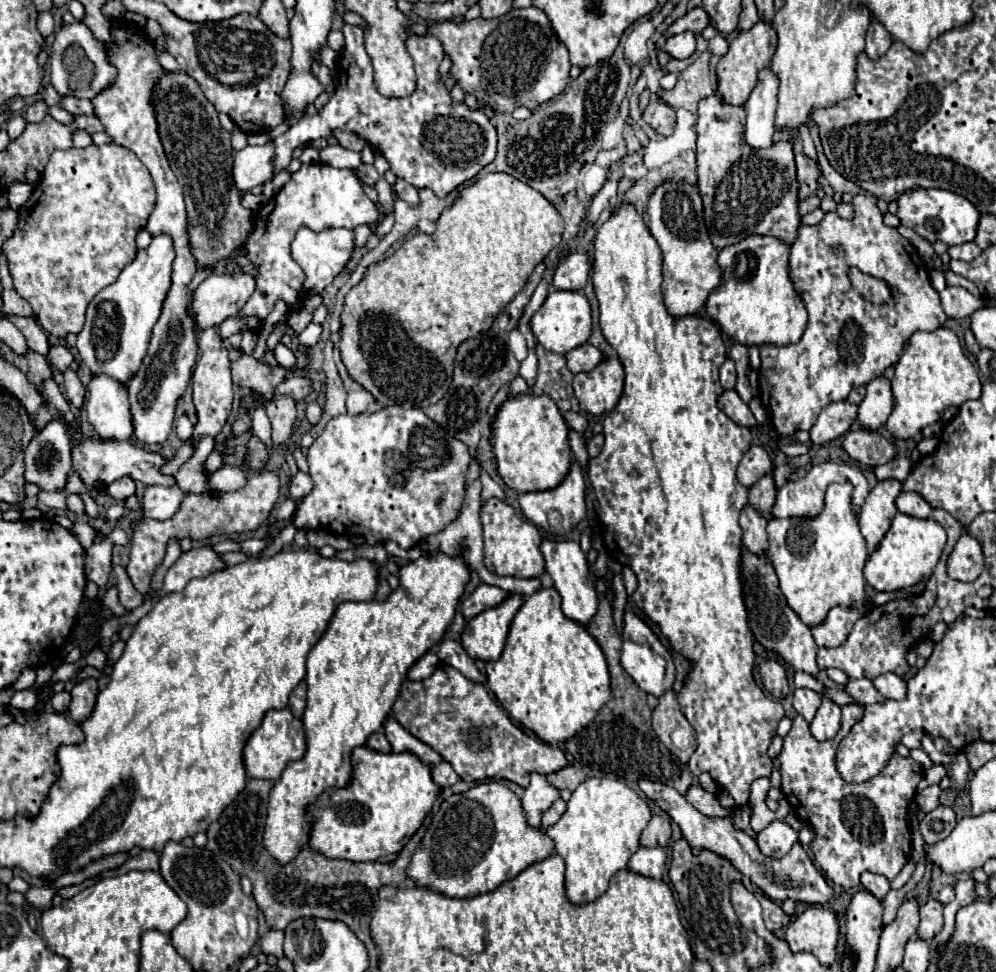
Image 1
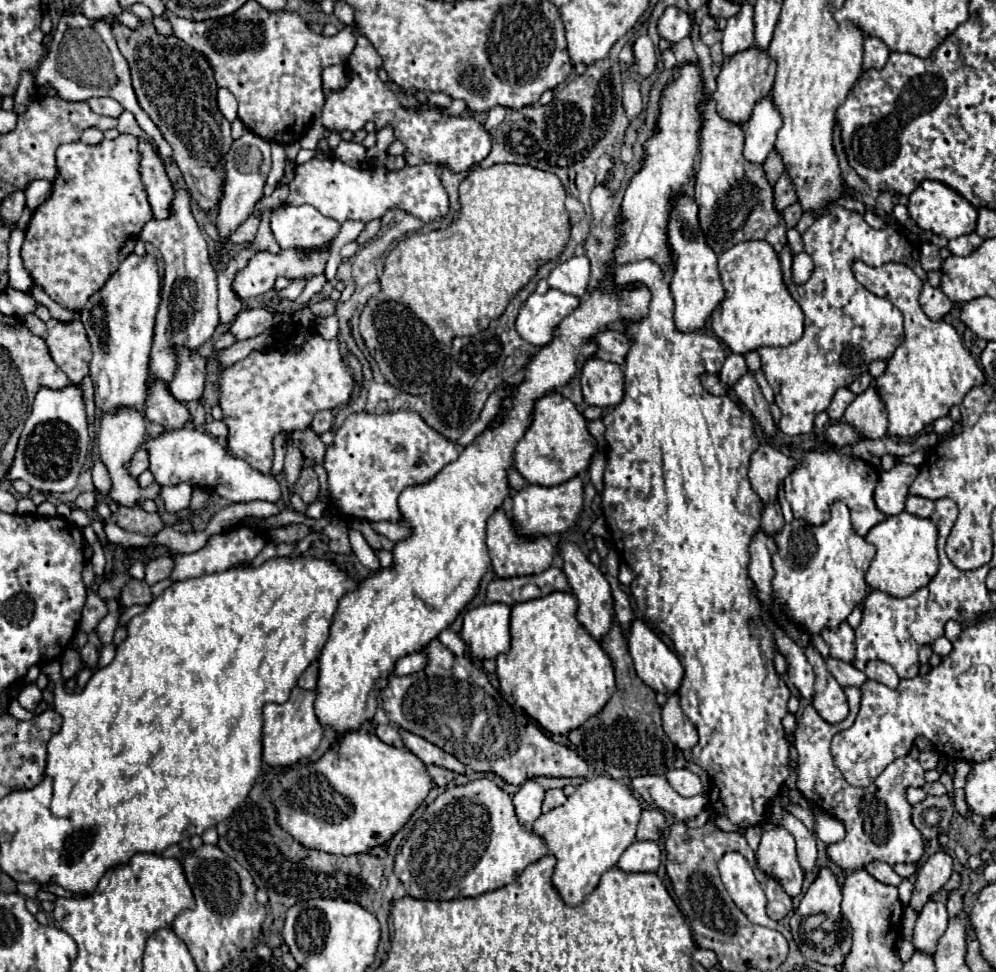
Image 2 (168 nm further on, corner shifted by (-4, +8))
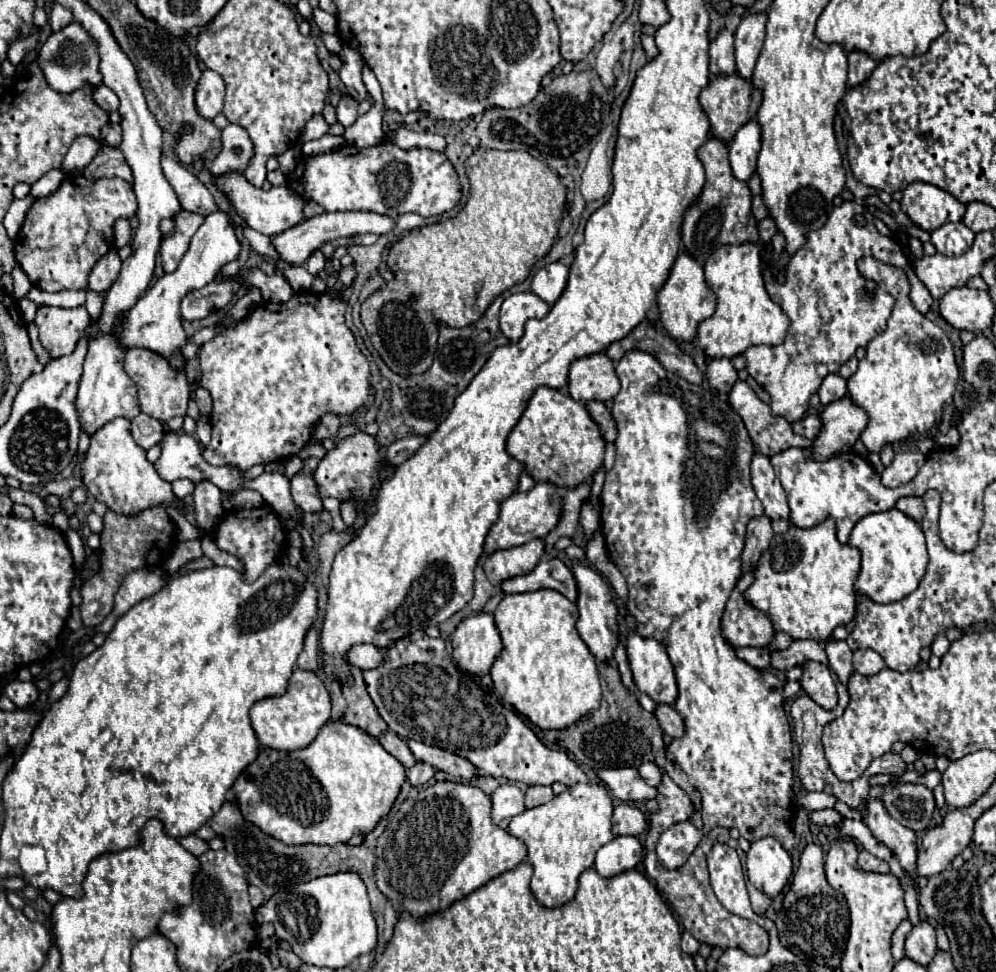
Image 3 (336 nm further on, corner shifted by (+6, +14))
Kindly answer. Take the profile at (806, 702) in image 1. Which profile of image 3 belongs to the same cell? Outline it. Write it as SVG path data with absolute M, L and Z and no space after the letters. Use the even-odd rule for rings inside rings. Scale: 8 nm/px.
M750 570L738 580L726 604L726 612L722 616L722 638L726 638L726 642L730 642L730 646L734 648L742 646L764 648L774 636L770 618L742 598L752 580L754 580L754 570Z

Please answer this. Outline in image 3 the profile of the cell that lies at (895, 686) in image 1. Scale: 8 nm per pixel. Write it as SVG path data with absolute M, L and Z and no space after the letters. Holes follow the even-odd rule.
M856 650L854 652L854 670L864 676L874 676L880 670L884 670L884 660L874 650Z

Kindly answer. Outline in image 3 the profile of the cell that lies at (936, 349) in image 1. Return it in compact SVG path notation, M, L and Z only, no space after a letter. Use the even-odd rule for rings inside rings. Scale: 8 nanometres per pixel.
M862 258L858 270L864 278L880 282L882 288L896 298L886 332L878 334L866 346L866 356L848 378L850 400L868 414L868 426L862 430L860 440L868 452L880 452L882 446L924 434L940 422L944 406L952 402L960 380L960 368L946 332L912 306L908 298L910 286L902 270L874 258Z

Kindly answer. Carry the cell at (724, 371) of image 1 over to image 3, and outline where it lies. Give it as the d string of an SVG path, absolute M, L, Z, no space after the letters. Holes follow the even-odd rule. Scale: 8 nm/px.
M716 358L708 364L706 378L708 378L708 384L712 388L716 388L718 392L728 394L730 388L734 386L734 382L738 380L738 372L736 372L736 368L732 366L732 362L728 358Z

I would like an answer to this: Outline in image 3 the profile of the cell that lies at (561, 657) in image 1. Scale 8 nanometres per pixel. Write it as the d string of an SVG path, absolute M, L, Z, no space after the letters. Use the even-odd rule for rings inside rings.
M536 590L522 594L508 594L494 612L496 628L502 638L502 654L494 662L490 676L494 680L494 690L502 696L504 702L516 708L522 716L526 716L532 724L542 730L550 728L568 728L584 714L596 710L600 706L602 688L596 670L596 658L590 654L588 646L580 638L576 630L578 622L578 606L570 602L556 590Z

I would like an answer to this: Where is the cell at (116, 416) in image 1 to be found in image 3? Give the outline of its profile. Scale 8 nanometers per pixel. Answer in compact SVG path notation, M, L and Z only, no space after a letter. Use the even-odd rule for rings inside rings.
M116 418L102 426L96 434L90 436L90 448L82 462L82 482L86 490L98 500L122 516L136 516L146 508L168 504L176 510L182 510L182 500L172 492L172 484L162 480L152 462L146 458L146 450L142 450L132 434L130 420Z

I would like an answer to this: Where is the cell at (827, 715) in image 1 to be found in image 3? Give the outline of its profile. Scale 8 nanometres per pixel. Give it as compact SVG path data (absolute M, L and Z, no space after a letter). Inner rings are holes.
M806 662L802 680L800 680L804 692L822 708L832 710L838 702L836 696L836 682L828 668L828 664L822 662Z

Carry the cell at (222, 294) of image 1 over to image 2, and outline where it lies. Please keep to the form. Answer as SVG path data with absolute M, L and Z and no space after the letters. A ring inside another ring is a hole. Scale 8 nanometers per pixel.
M282 250L282 254L276 254L276 256L268 252L258 252L256 256L252 256L252 260L248 260L248 264L240 272L236 272L236 280L232 280L232 290L236 292L236 296L240 296L240 300L250 300L250 298L262 296L264 292L272 290L276 276L294 280L294 278L310 278L310 276L322 274L328 252L330 250L318 250L318 252Z

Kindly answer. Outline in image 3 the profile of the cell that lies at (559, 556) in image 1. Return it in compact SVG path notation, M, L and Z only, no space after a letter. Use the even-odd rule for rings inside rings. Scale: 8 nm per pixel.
M574 566L572 568L576 582L578 582L578 610L580 610L580 620L578 620L578 632L590 652L594 654L596 660L600 662L614 662L614 650L618 646L618 608L612 600L612 594L608 590L608 584L602 580L600 574L596 574L590 568L584 566Z

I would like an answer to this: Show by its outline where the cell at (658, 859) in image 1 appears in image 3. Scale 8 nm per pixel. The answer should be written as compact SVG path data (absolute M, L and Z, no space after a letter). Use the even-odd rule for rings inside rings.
M616 836L614 840L604 844L596 852L594 870L604 878L612 878L620 872L632 870L642 860L642 856L644 856L644 852L642 852L642 846L640 846L638 838Z

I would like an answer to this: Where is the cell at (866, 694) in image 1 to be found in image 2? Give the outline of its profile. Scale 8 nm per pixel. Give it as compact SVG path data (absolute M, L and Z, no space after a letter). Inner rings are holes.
M828 658L826 660L826 666L828 666L828 672L838 680L838 684L842 688L846 686L862 686L868 678L864 676L864 672L860 672L858 668L854 668L852 664L848 662L842 662L842 660L836 660L836 658Z

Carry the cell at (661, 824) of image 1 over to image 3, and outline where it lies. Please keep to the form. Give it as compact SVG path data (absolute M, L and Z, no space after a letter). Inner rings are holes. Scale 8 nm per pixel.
M618 804L612 814L612 832L616 836L638 836L646 830L646 818L640 808Z

